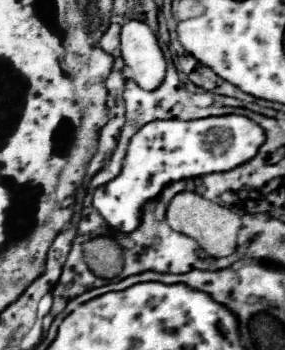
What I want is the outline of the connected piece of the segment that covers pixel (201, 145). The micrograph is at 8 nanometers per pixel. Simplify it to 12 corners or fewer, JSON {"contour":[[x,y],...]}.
{"contour":[[247,116],[153,120],[93,194],[129,234],[163,186],[233,170],[265,130]]}

